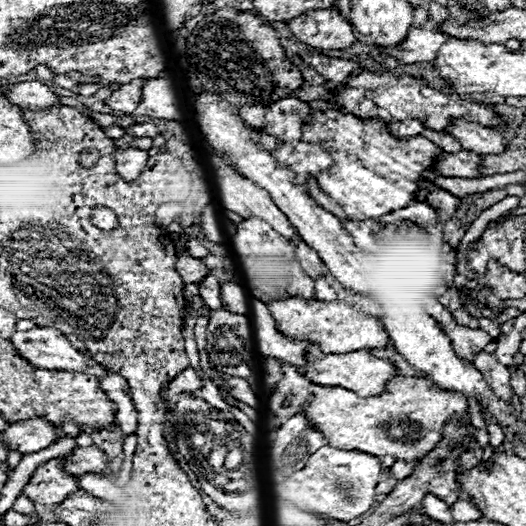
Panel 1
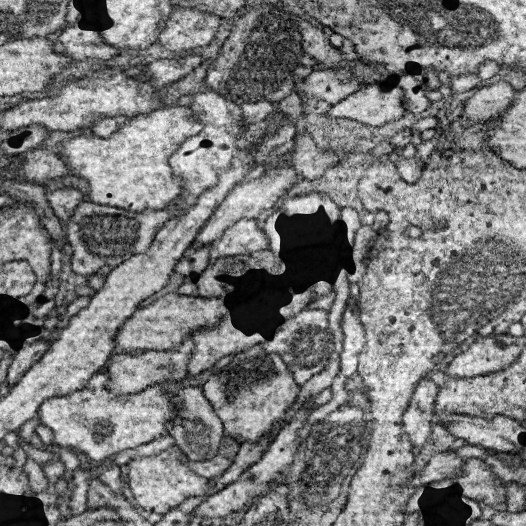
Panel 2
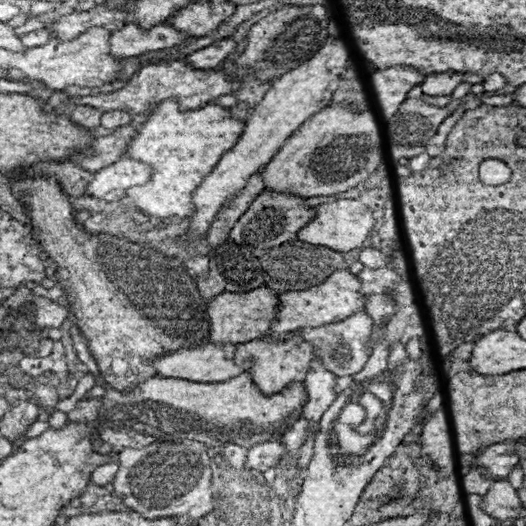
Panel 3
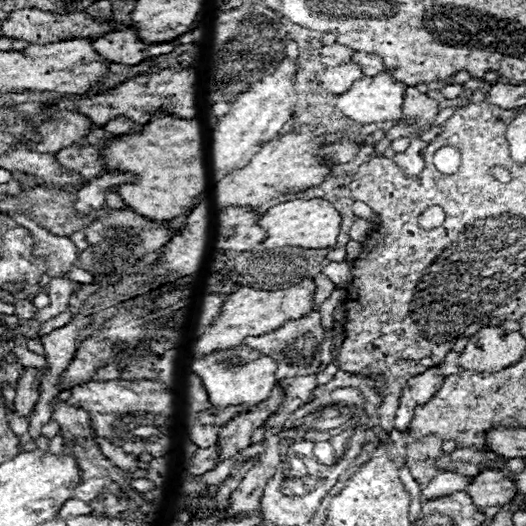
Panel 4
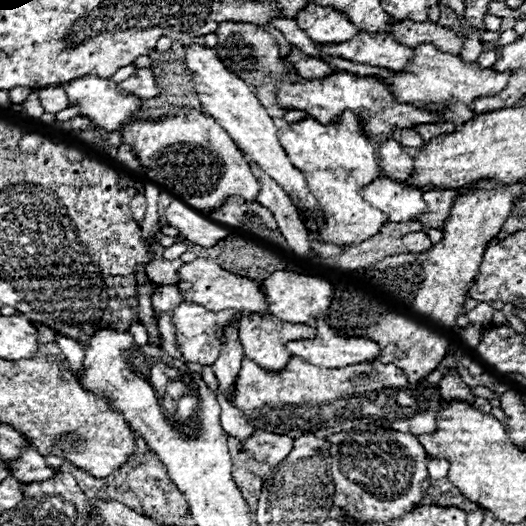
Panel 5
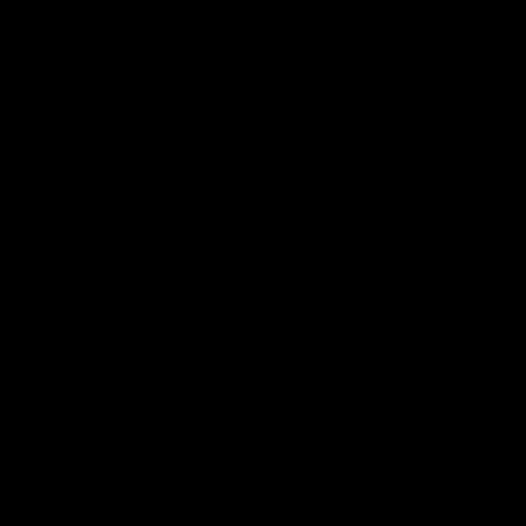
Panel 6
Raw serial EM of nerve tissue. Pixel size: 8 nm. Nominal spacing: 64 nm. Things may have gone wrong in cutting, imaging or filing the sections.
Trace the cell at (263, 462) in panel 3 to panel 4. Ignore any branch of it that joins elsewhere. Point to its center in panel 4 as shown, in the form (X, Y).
(205, 460)

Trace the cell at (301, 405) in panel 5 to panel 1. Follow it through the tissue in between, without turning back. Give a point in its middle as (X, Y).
(351, 423)

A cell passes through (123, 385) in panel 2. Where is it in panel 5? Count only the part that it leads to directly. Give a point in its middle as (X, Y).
(327, 350)

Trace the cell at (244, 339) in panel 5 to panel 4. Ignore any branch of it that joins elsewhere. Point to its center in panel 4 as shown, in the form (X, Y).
(236, 377)

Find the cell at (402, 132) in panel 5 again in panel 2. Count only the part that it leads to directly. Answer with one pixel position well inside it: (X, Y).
(106, 127)

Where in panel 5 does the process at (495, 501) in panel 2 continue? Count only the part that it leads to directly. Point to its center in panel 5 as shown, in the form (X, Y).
(7, 494)

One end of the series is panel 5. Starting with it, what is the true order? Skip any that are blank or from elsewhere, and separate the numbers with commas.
5, 3, 4, 1, 2

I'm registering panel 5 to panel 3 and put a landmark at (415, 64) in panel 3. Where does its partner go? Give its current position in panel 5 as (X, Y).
(82, 75)

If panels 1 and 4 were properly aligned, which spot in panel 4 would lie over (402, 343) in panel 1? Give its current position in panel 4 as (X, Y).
(131, 343)

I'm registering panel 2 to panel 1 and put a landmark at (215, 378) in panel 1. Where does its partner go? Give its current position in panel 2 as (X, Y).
(328, 381)

